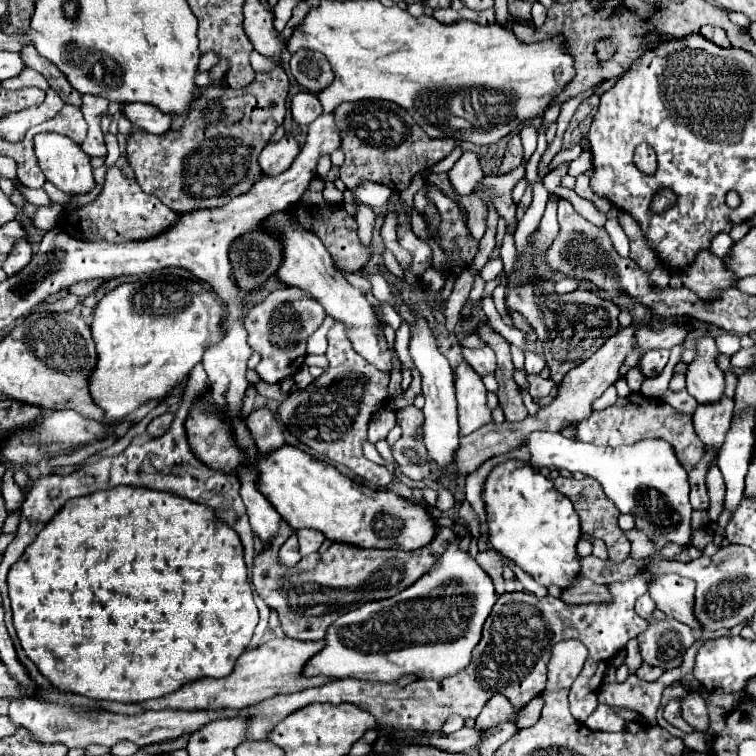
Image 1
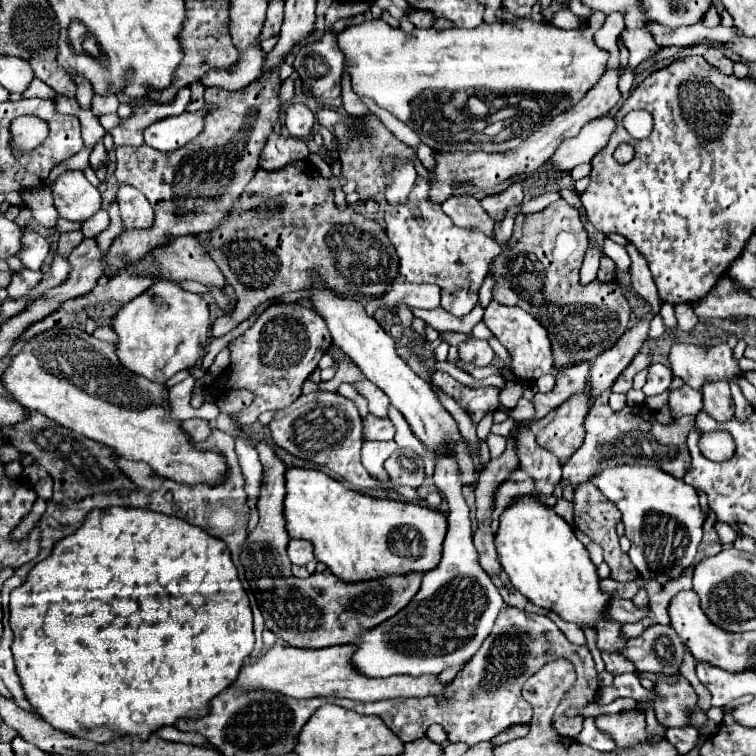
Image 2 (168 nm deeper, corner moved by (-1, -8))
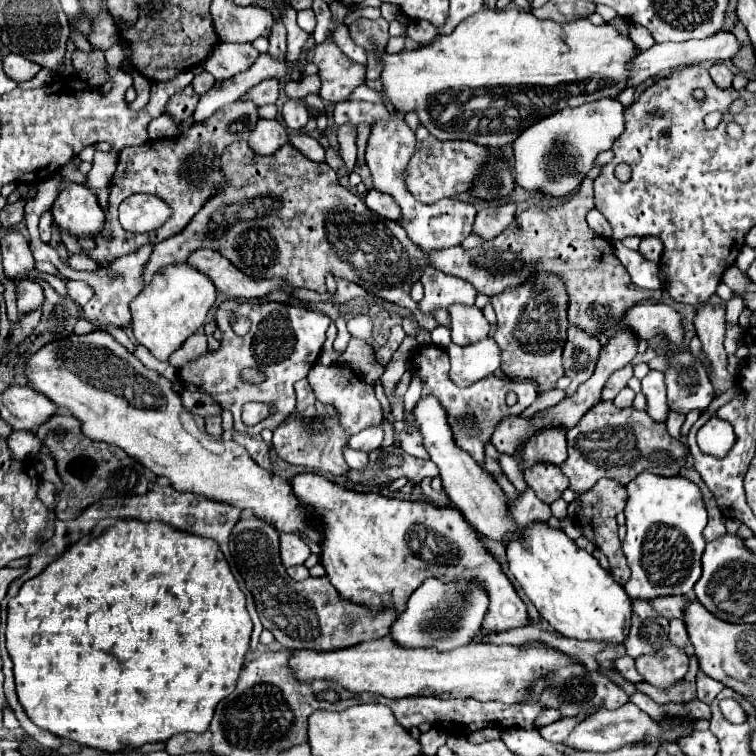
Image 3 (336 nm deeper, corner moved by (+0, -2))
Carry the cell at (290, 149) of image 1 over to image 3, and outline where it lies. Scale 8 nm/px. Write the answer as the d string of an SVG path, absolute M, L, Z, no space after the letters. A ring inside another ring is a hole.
M259 120L249 136L251 150L261 156L273 154L283 144L289 144L289 134L277 120Z

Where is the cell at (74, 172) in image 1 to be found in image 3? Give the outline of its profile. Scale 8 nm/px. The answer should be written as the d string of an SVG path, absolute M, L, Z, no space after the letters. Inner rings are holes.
M65 182L57 200L53 202L55 224L79 238L97 238L101 226L105 226L105 212L101 210L97 196L83 184Z

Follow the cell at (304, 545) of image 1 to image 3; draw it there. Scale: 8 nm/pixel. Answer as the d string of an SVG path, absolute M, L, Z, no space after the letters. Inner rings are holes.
M281 534L279 554L281 554L281 564L285 568L289 568L289 566L303 564L309 558L311 550L309 550L309 546L307 546L307 542L303 538L297 538L293 534Z

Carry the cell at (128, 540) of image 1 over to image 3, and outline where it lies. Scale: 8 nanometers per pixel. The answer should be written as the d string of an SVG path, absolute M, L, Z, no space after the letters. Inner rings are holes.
M107 520L107 522L99 522L101 526L95 528L91 534L87 534L85 538L81 538L77 544L73 544L57 562L49 564L37 578L31 578L27 580L19 594L9 602L9 616L7 616L7 652L13 660L13 674L15 674L15 686L17 686L17 698L25 710L25 714L29 716L29 720L39 726L41 730L47 730L51 732L53 736L59 736L59 738L67 738L67 740L73 740L81 746L87 746L87 748L95 748L95 750L103 750L103 752L121 752L125 748L141 748L145 744L155 744L155 742L167 742L173 734L183 734L183 732L205 732L209 728L209 722L213 718L213 712L215 712L215 706L227 698L235 686L237 686L237 678L239 678L239 672L245 664L245 652L249 650L249 638L251 638L251 618L247 614L247 608L245 608L245 594L239 590L237 586L237 580L233 578L231 570L229 570L229 564L223 556L223 552L219 550L217 542L209 540L209 538L201 538L201 536L193 536L193 534L185 534L181 530L173 530L171 526L165 526L163 522L137 522L137 520Z

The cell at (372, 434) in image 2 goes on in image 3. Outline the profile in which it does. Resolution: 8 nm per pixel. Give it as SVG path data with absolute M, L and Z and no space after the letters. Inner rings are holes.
M315 364L309 370L307 376L317 400L321 404L333 406L339 414L339 424L345 428L345 432L349 436L359 434L361 430L369 428L369 426L379 426L383 420L383 410L379 400L375 398L375 390L371 384L367 384L363 378L359 378L351 368L347 366L339 366L339 364L331 364L331 366L323 366L323 364Z

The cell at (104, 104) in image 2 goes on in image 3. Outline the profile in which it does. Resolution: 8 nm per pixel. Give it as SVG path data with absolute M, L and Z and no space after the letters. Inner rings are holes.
M75 48L75 52L71 54L73 66L77 70L77 74L87 80L93 86L101 86L107 80L107 74L103 70L105 66L105 56L101 50L93 48L91 52L83 52L79 48Z

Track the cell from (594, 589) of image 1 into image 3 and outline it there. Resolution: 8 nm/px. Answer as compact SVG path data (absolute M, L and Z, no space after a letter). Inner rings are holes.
M665 596L665 598L653 598L653 608L665 616L665 618L683 618L685 608L689 604L689 600L685 596Z

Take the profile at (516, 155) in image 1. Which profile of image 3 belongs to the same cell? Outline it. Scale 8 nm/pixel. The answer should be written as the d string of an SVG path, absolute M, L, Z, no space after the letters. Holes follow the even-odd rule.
M505 204L493 210L481 210L473 224L473 234L481 236L483 240L497 238L515 218L515 204Z

